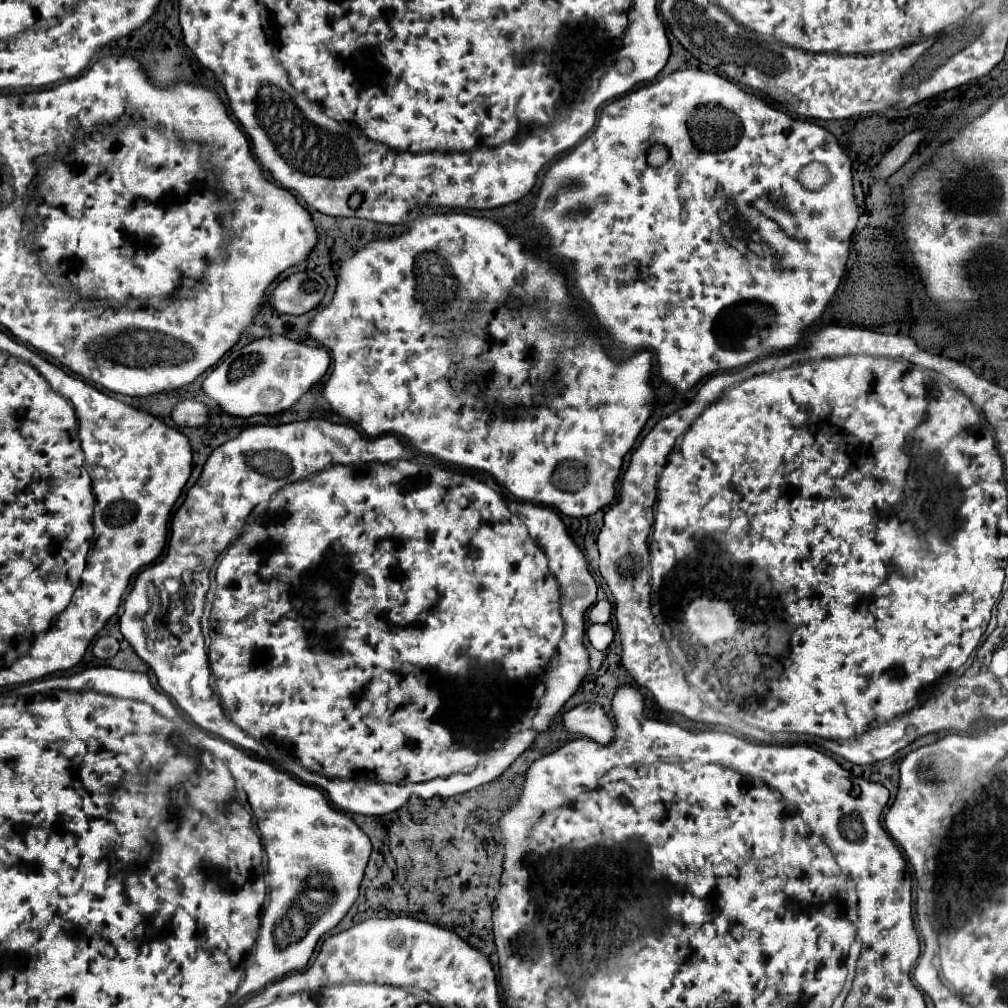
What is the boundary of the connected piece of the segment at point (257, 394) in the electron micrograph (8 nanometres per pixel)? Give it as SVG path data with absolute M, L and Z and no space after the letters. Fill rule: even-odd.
M271 335L257 339L241 349L235 349L219 367L215 367L207 379L203 381L201 389L207 397L211 397L225 413L235 415L235 417L251 417L251 415L273 415L279 411L289 409L293 403L301 399L303 393L309 391L311 385L315 385L329 369L329 353L321 347L309 347L305 343L293 341L283 335Z

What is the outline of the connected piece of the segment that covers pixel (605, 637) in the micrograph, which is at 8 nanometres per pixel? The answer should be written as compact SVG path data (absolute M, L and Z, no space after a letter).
M591 625L587 629L587 637L589 643L597 649L597 651L605 651L609 647L609 643L613 641L613 627L607 625Z

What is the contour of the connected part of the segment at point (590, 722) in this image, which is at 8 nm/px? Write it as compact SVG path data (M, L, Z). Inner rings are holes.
M581 703L563 713L563 725L569 733L589 737L601 745L607 745L613 737L613 723L599 703Z

